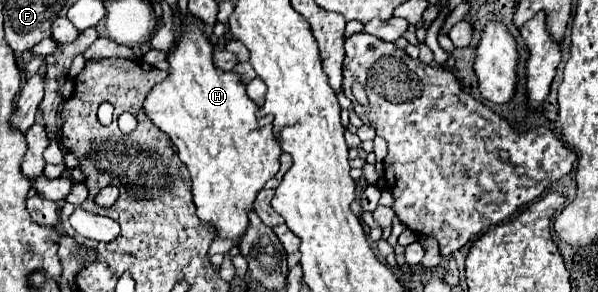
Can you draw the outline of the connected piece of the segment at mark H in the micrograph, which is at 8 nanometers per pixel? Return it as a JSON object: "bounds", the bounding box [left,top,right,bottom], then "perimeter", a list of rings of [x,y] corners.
{"bounds":[142,23,282,255],"perimeter":[[[180,23],[180,35],[172,51],[166,55],[166,61],[170,65],[168,77],[150,89],[142,111],[178,147],[180,159],[192,175],[192,193],[198,219],[212,223],[218,231],[218,237],[232,239],[234,247],[230,255],[238,255],[236,241],[248,227],[248,211],[252,211],[252,203],[264,183],[278,173],[278,157],[282,155],[282,151],[278,151],[278,141],[274,139],[270,115],[258,117],[260,107],[246,95],[246,83],[242,81],[242,75],[236,71],[228,73],[218,69],[212,55],[214,45],[208,35],[198,25]]]}

